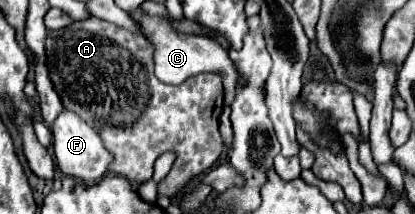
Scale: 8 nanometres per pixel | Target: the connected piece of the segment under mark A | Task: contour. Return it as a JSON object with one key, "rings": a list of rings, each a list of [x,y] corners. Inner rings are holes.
{"rings":[[[89,17],[85,21],[77,21],[65,29],[49,31],[47,35],[47,67],[51,81],[63,101],[63,105],[77,115],[81,115],[87,123],[91,123],[97,131],[105,149],[113,155],[113,163],[109,171],[121,177],[127,177],[135,183],[145,183],[153,177],[153,163],[165,151],[175,151],[177,161],[171,167],[169,175],[159,183],[159,193],[173,197],[187,183],[201,173],[209,171],[213,163],[223,153],[223,139],[219,133],[219,115],[223,111],[223,81],[221,75],[199,73],[187,79],[181,85],[165,85],[153,75],[151,65],[151,43],[131,33],[115,23]]]}

